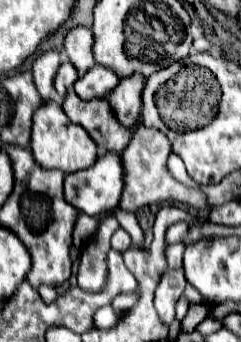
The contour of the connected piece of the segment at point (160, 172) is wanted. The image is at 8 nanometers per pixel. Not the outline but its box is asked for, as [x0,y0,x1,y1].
[120,128,206,212]

